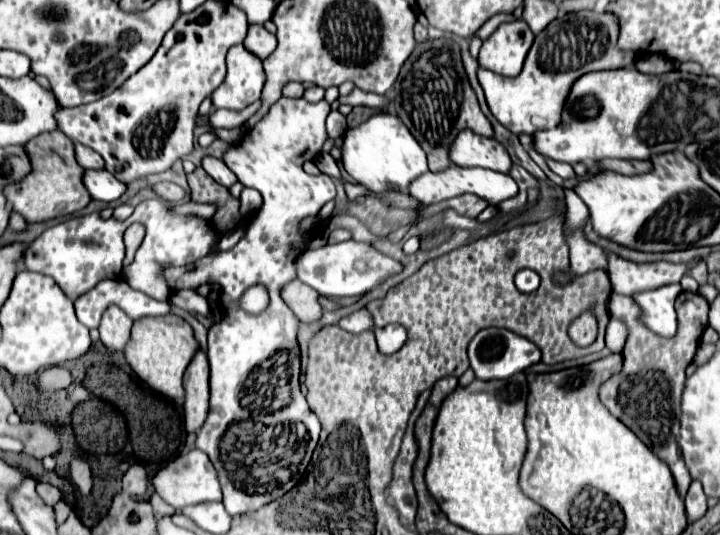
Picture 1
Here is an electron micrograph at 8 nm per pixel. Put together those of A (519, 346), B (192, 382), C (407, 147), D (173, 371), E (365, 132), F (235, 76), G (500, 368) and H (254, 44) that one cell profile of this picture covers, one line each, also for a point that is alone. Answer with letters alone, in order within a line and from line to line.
A G
B
C E
D
F
H

